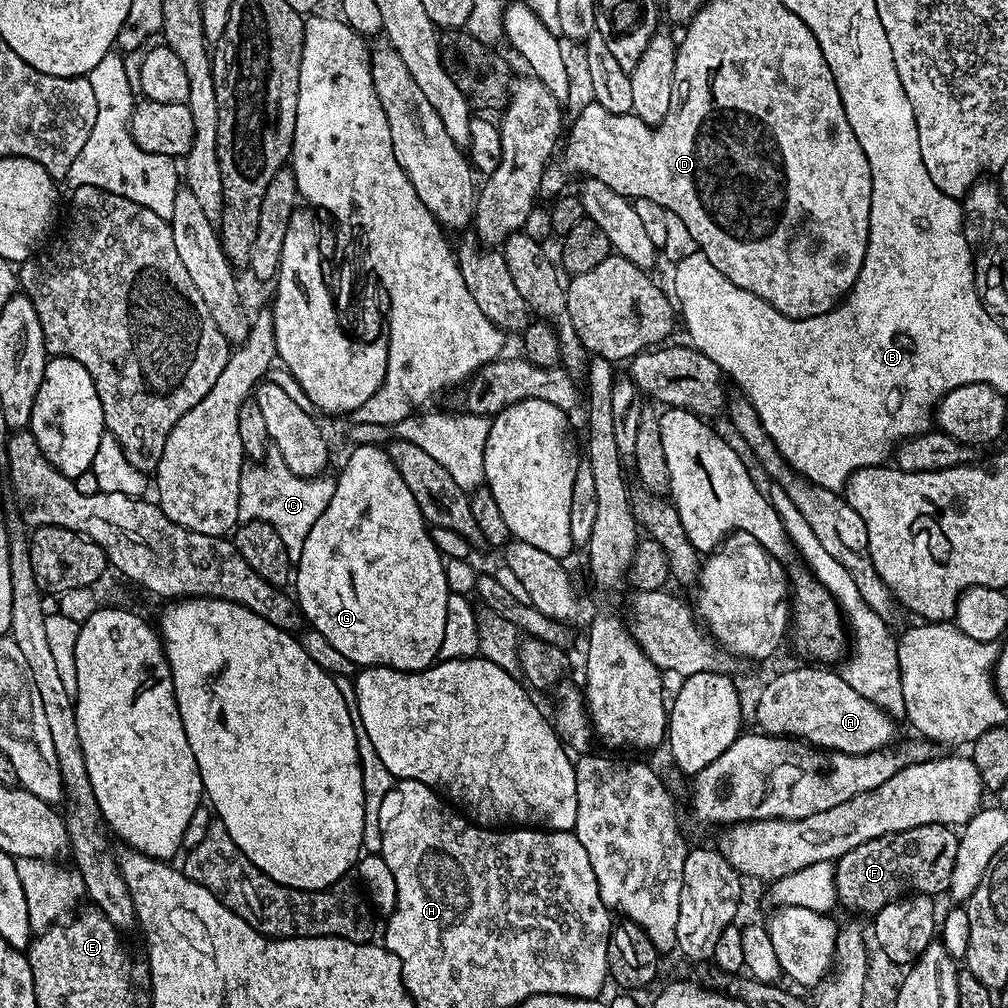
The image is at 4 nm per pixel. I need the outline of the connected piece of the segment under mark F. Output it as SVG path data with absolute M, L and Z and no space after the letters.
M927 824L926 826L918 826L910 830L902 830L894 834L885 834L874 838L870 842L862 842L862 846L854 846L854 850L850 850L845 856L840 857L835 861L836 871L836 888L837 888L837 901L841 905L845 904L848 908L857 908L860 912L869 912L869 914L878 913L883 907L892 901L896 901L901 897L907 897L909 894L923 894L931 898L938 897L939 892L942 894L948 892L948 883L950 882L950 874L954 870L954 858L958 858L958 842L960 841L959 835L949 825L946 824Z

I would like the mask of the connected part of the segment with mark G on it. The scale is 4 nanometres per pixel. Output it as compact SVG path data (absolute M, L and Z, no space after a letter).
M356 444L353 452L349 454L340 476L335 477L336 489L326 506L326 510L310 526L310 534L306 534L306 546L302 546L302 558L294 564L294 584L296 592L294 599L300 605L300 615L310 625L310 628L322 634L334 649L343 657L348 658L355 666L360 668L393 668L399 672L422 672L431 668L440 655L442 634L446 634L446 602L449 598L447 586L446 560L431 540L430 525L424 519L422 510L418 510L418 502L414 502L414 494L410 494L410 486L402 482L402 474L388 457L387 451L379 444Z

